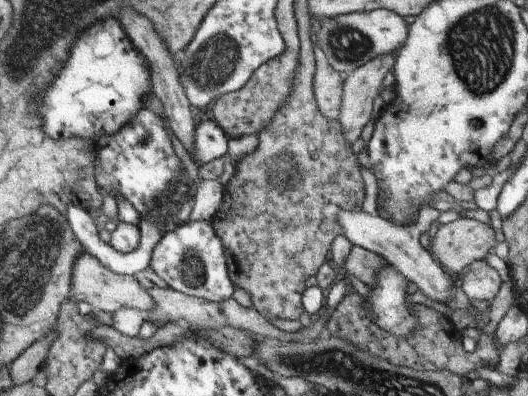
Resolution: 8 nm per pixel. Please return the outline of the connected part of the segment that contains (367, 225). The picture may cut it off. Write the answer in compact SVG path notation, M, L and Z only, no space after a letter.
M425 206L420 209L418 221L412 225L399 225L394 221L390 221L377 214L367 214L362 209L347 212L341 210L337 214L337 222L343 228L343 235L351 242L352 245L370 250L381 256L387 261L397 272L401 272L401 276L407 282L412 282L417 288L431 300L447 304L453 299L454 288L458 285L459 280L445 271L443 266L433 258L432 253L426 250L419 238L423 232L427 232L439 218L439 210L433 207Z

